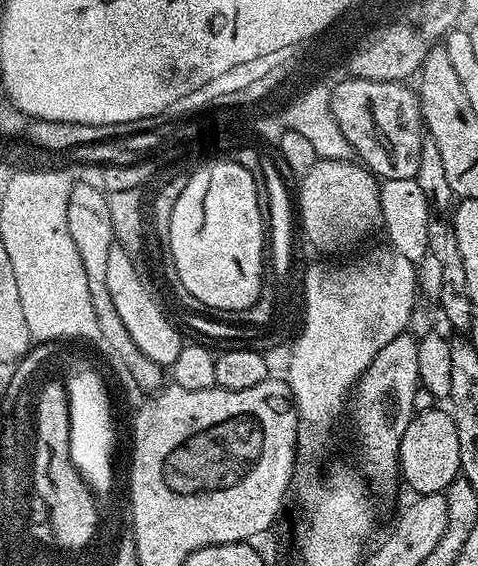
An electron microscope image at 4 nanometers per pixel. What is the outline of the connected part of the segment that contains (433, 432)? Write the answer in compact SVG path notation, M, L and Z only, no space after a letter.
M435 408L414 415L400 440L398 468L401 481L406 481L415 495L440 494L454 483L460 474L460 440L449 409Z

